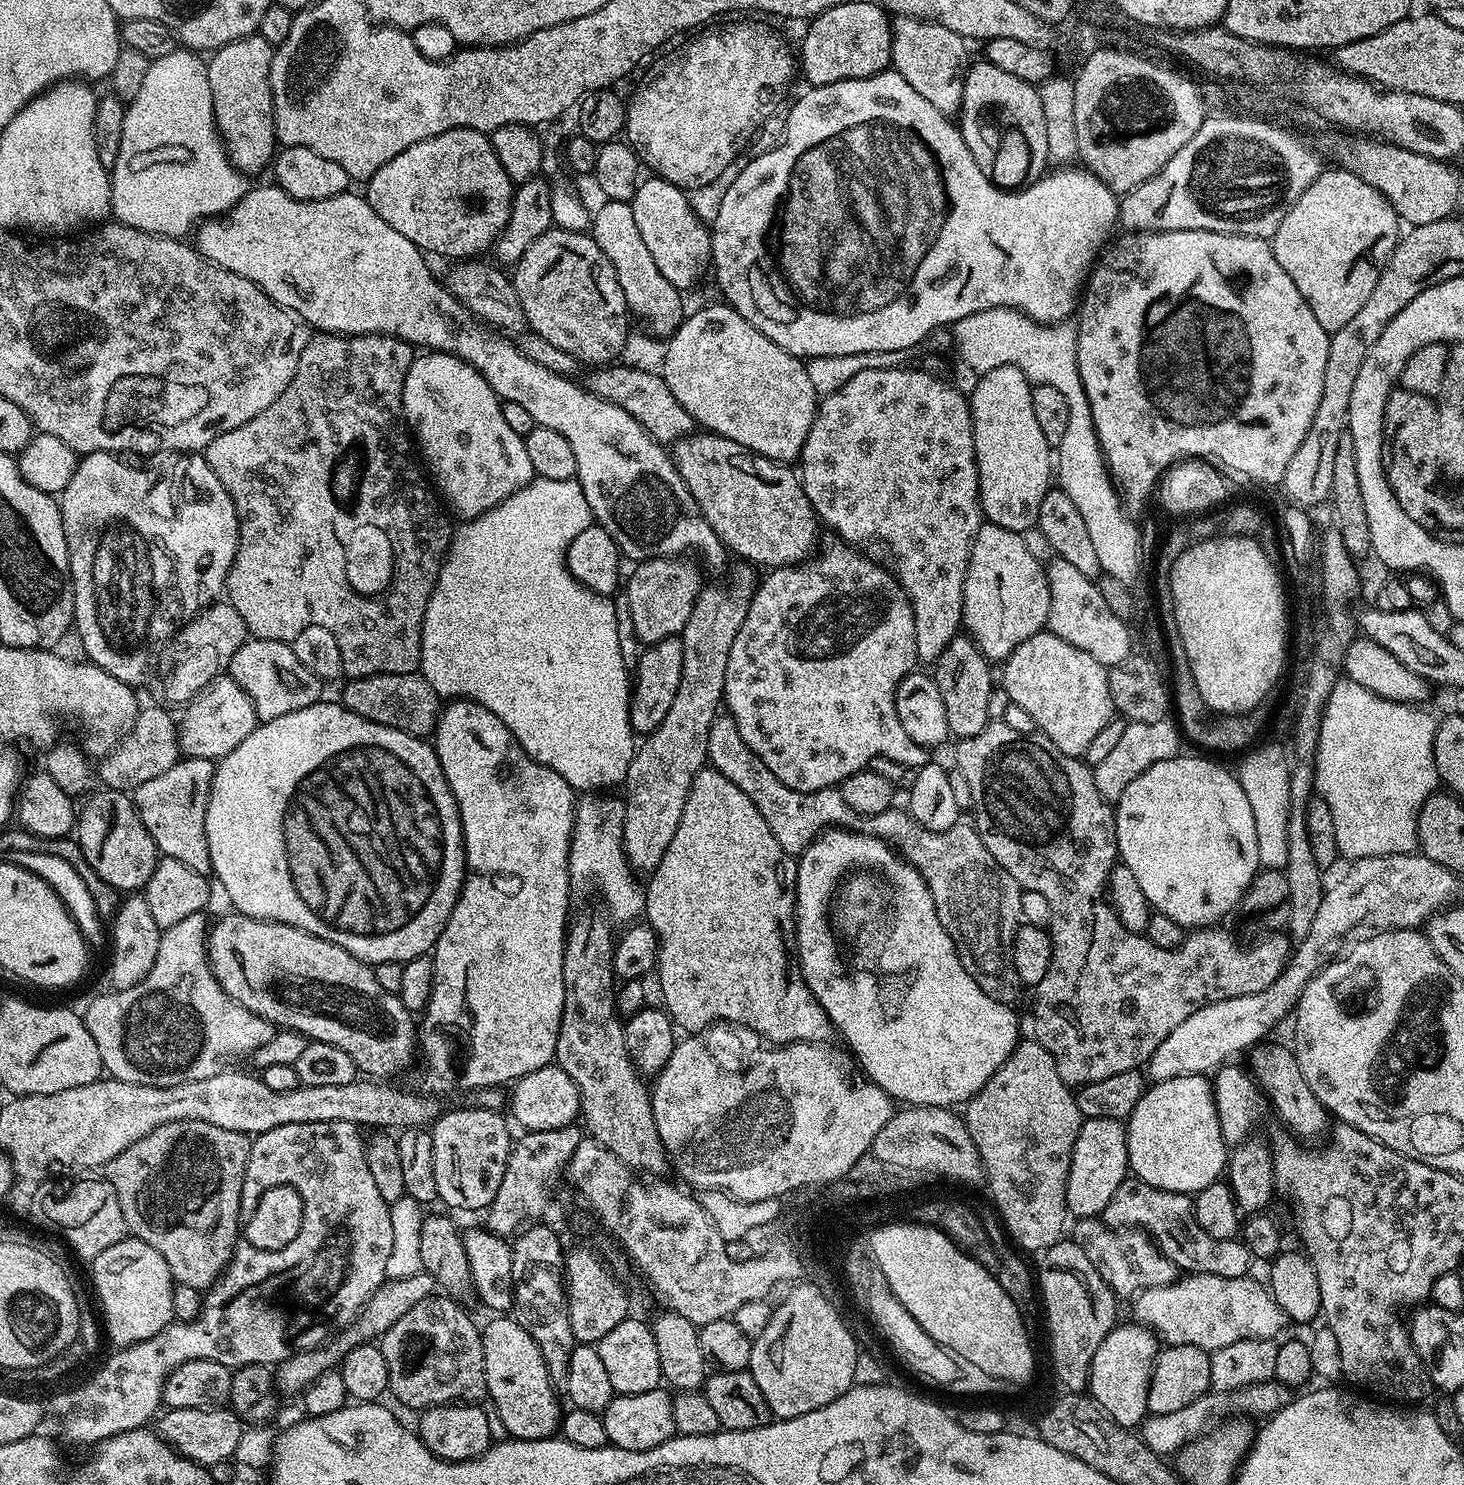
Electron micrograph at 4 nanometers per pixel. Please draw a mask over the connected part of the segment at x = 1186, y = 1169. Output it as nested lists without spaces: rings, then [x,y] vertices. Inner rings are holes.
[[[1207,1075],[1179,1076],[1152,1084],[1128,1115],[1128,1166],[1135,1179],[1158,1190],[1195,1194],[1225,1175],[1230,1155],[1218,1122]]]

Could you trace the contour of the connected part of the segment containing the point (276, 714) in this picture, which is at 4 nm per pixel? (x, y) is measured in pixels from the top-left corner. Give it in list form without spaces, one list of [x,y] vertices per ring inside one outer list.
[[[245,640],[234,658],[230,658],[226,672],[234,682],[238,682],[238,686],[242,686],[242,690],[246,690],[260,722],[282,718],[282,714],[302,710],[321,699],[322,682],[314,670],[308,670],[298,662],[298,654],[294,654],[291,643],[282,640]]]

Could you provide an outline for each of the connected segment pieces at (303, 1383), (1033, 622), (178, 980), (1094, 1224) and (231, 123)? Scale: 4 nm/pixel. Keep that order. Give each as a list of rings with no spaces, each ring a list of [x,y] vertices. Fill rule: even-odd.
[[[421,1271],[416,1275],[399,1278],[387,1279],[380,1285],[379,1290],[369,1298],[355,1324],[349,1327],[343,1335],[339,1337],[341,1348],[336,1342],[329,1342],[320,1348],[312,1348],[310,1351],[292,1355],[283,1363],[277,1365],[274,1372],[274,1382],[277,1389],[290,1394],[301,1393],[319,1374],[331,1371],[342,1358],[342,1349],[346,1350],[366,1339],[381,1335],[386,1329],[394,1324],[411,1306],[425,1300],[437,1291],[438,1285],[436,1279],[429,1272]],[[374,1335],[374,1336],[372,1336]],[[344,1336],[344,1337],[343,1337]]]
[[[981,524],[968,559],[968,576],[964,580],[964,618],[962,628],[990,662],[1003,662],[1026,638],[1045,631],[1050,614],[1050,586],[1045,565],[1028,549],[1025,537],[997,524]]]
[[[204,912],[190,914],[190,918],[182,918],[182,922],[177,922],[175,926],[163,929],[158,942],[158,958],[154,958],[154,966],[150,966],[150,974],[146,974],[146,978],[142,978],[142,982],[130,986],[130,990],[107,990],[108,992],[102,993],[101,996],[94,997],[89,1002],[88,1009],[83,1009],[84,1025],[86,1030],[90,1030],[90,1038],[94,1038],[94,1046],[98,1046],[98,1054],[104,1063],[104,1072],[111,1079],[134,1082],[138,1086],[162,1086],[163,1088],[182,1086],[182,1082],[202,1082],[202,1078],[214,1078],[214,1074],[225,1071],[231,1065],[228,1063],[235,1056],[247,1057],[254,1050],[258,1050],[258,1046],[270,1042],[274,1025],[266,1018],[246,1010],[246,1006],[242,1006],[234,998],[230,998],[230,994],[226,994],[226,990],[222,990],[218,978],[212,973],[212,967],[208,964],[206,947],[210,924],[209,921],[204,921],[205,918]]]
[[[1080,1218],[1075,1223],[1074,1240],[1080,1244],[1117,1297],[1134,1298],[1148,1288],[1166,1286],[1177,1279],[1176,1264],[1162,1255],[1147,1232],[1138,1228],[1111,1228],[1100,1218]]]
[[[253,34],[216,49],[206,60],[216,131],[220,134],[220,141],[224,144],[228,161],[245,174],[260,172],[264,167],[265,171],[273,163],[278,151],[278,141],[274,130],[274,102],[270,90],[270,66],[273,51],[273,44],[266,42],[266,38]]]

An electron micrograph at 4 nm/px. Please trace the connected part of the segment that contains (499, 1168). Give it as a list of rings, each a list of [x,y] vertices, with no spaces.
[[[449,1107],[430,1128],[438,1200],[464,1212],[487,1210],[494,1202],[494,1194],[498,1194],[498,1186],[502,1186],[502,1174],[506,1174],[514,1136],[508,1133],[509,1121],[504,1121],[497,1109],[459,1107]]]

